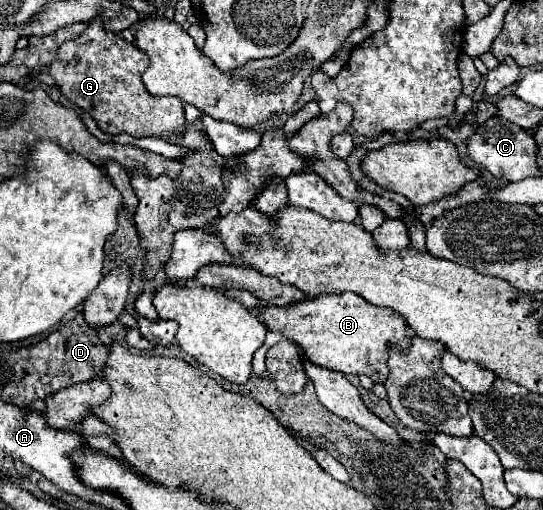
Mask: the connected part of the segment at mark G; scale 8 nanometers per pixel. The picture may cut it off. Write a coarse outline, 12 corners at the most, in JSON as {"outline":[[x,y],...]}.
{"outline":[[93,18],[49,74],[107,134],[185,130],[183,102],[151,96],[149,60]]}

